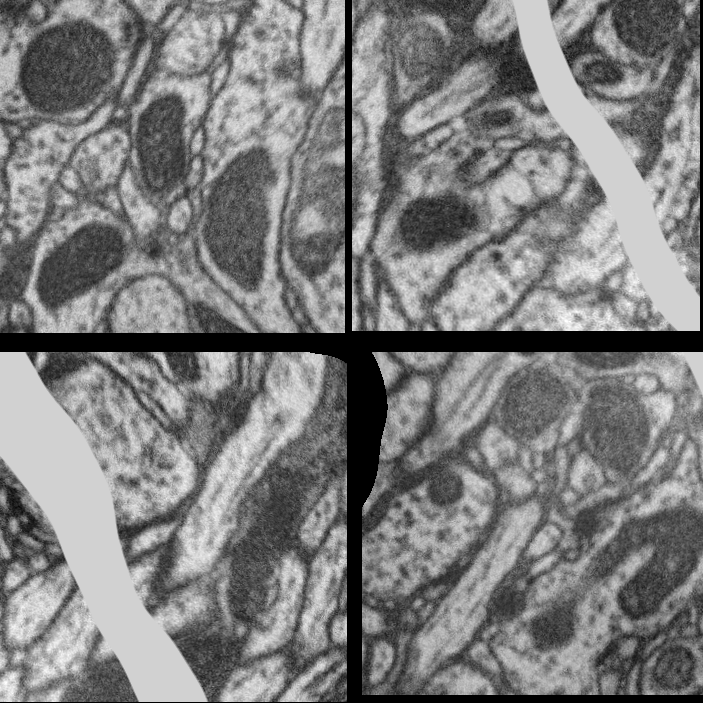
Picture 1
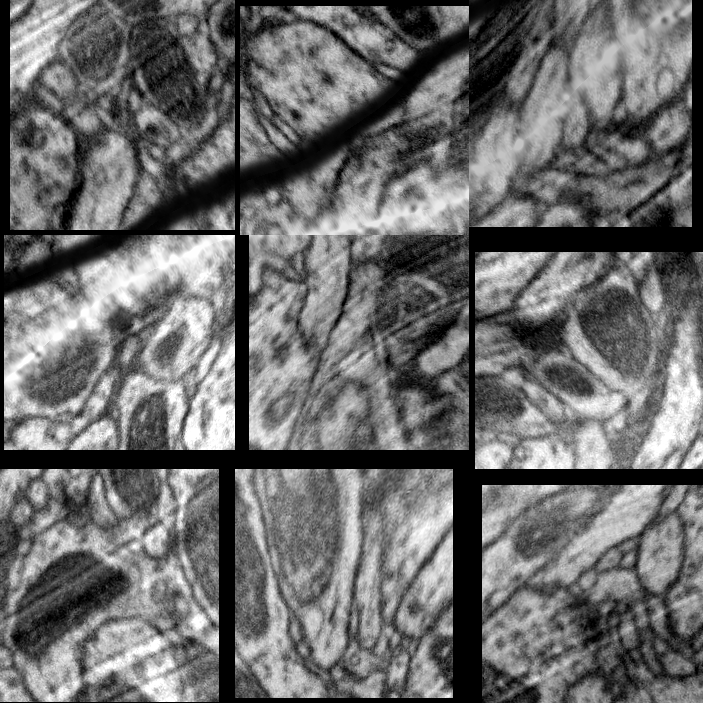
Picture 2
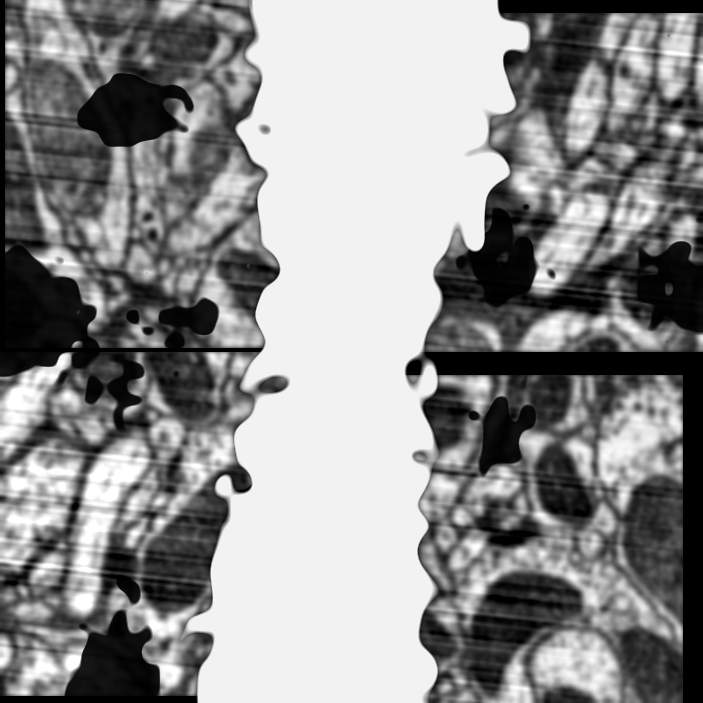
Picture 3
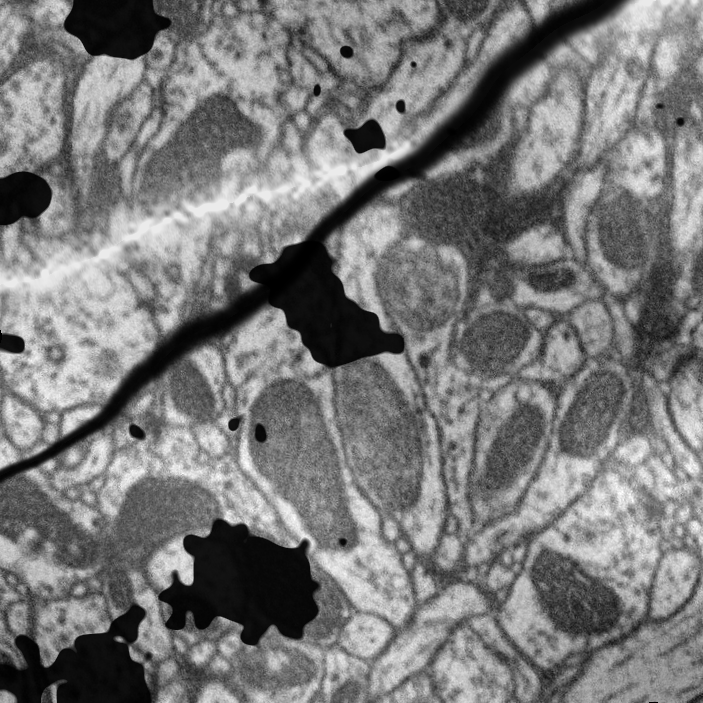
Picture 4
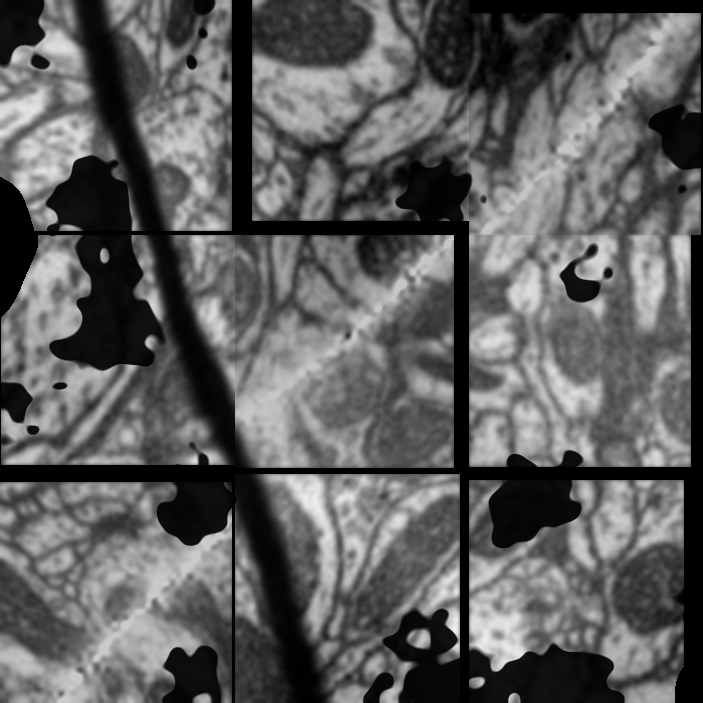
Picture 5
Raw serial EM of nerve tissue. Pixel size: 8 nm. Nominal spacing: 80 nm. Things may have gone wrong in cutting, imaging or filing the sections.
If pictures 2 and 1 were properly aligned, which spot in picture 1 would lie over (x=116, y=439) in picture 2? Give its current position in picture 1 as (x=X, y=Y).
(x=128, y=139)

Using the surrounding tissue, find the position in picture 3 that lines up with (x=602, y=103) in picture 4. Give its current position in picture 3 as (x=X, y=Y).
(x=641, y=182)

